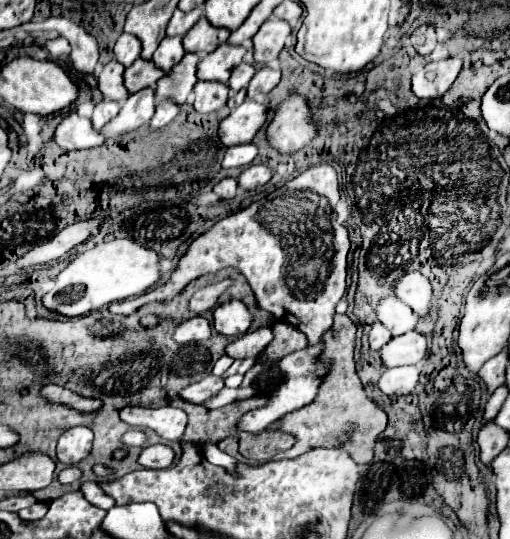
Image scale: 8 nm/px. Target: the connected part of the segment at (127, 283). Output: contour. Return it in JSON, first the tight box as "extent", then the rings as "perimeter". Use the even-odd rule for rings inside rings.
{"extent":[42,238,158,318],"perimeter":[[[120,238],[104,244],[96,244],[94,248],[78,254],[58,276],[54,288],[42,296],[42,306],[58,312],[68,318],[84,316],[92,310],[98,310],[116,300],[126,300],[130,296],[140,296],[150,290],[158,278],[158,254],[148,250],[134,240]]]}

